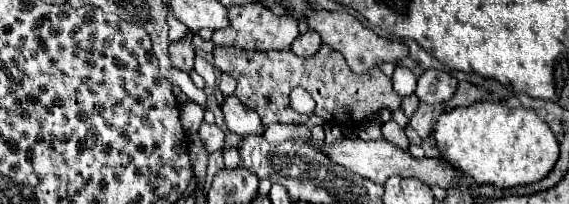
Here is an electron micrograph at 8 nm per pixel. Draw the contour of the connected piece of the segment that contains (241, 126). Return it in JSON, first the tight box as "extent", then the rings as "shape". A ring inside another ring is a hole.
{"extent":[223,97,263,137],"shape":[[[225,97],[223,105],[223,115],[225,115],[225,125],[229,131],[247,137],[247,135],[263,135],[263,123],[259,115],[247,107],[243,107],[235,97]]]}

